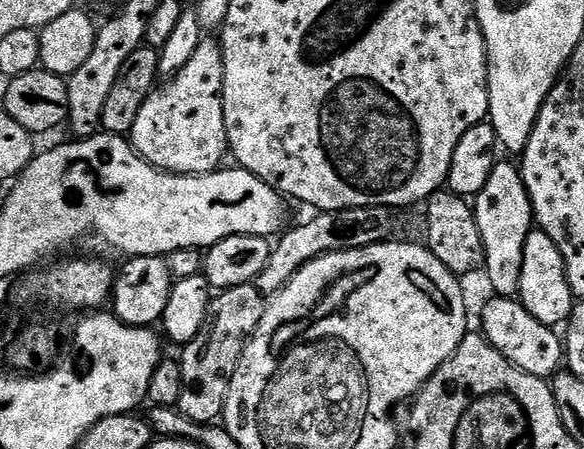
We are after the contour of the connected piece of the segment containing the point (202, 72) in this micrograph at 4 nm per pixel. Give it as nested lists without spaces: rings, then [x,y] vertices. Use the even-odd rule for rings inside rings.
[[[204,37],[189,64],[170,75],[164,86],[152,90],[133,120],[131,145],[150,166],[168,174],[211,174],[224,165],[223,157],[229,154],[223,111],[223,48],[211,38]]]

